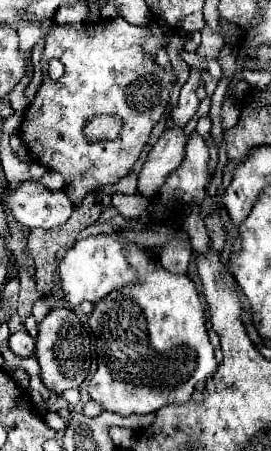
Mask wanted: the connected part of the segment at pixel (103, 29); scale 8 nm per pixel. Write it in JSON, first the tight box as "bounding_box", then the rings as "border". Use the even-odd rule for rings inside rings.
{"bounding_box":[20,18,176,206],"border":[[[112,18],[106,22],[78,22],[78,24],[62,24],[62,26],[52,26],[48,40],[46,40],[46,48],[42,54],[42,74],[44,74],[44,82],[36,92],[36,98],[32,100],[30,108],[24,114],[22,126],[20,126],[20,136],[30,152],[30,156],[40,162],[42,166],[56,170],[64,176],[64,192],[70,198],[70,202],[74,206],[78,206],[78,202],[84,200],[84,196],[88,192],[98,190],[100,186],[106,184],[116,184],[120,178],[124,178],[134,162],[138,160],[142,148],[146,146],[152,128],[158,124],[158,120],[162,118],[166,106],[168,106],[168,98],[170,98],[170,90],[172,84],[176,82],[174,72],[168,68],[160,68],[154,60],[150,60],[144,52],[142,52],[142,26],[132,26],[128,24],[124,18]],[[52,58],[58,58],[64,66],[66,72],[62,78],[52,80],[48,76],[48,62]],[[96,114],[114,114],[120,116],[124,126],[122,126],[122,134],[114,140],[114,142],[100,142],[100,144],[92,144],[86,142],[82,130],[88,122],[88,118],[96,116]]]}

